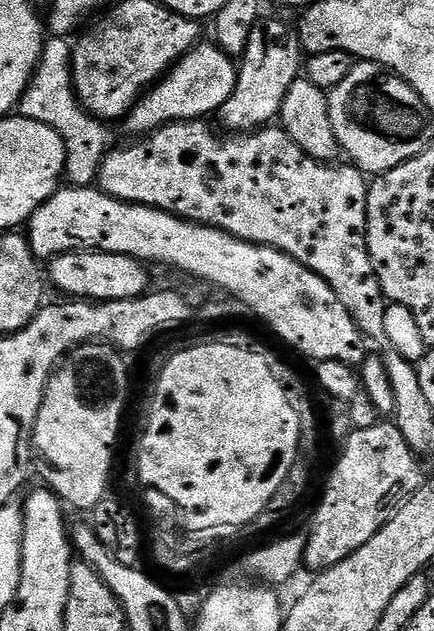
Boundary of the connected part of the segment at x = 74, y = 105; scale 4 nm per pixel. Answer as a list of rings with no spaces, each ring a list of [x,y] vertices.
[[[51,36],[46,39],[39,66],[35,70],[17,110],[22,117],[37,120],[53,128],[63,137],[66,146],[66,181],[73,186],[90,186],[98,179],[99,167],[109,152],[107,128],[104,121],[83,109],[75,94],[74,78],[71,75],[72,45],[67,38]]]

